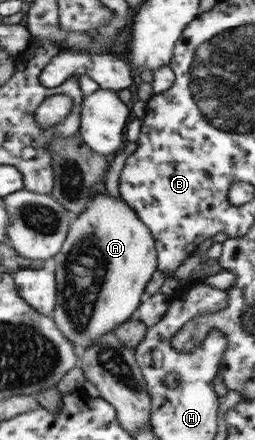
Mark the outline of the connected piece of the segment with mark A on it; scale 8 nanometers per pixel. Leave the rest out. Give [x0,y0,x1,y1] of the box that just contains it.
[51,191,156,356]

